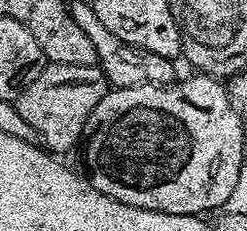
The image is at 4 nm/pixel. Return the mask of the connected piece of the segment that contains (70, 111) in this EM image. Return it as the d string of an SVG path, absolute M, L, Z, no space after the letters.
M47 64L28 83L16 102L20 115L32 131L36 131L38 141L55 155L66 155L74 144L83 140L86 121L92 115L96 103L104 99L108 91L106 76L97 64L92 65L56 65Z

